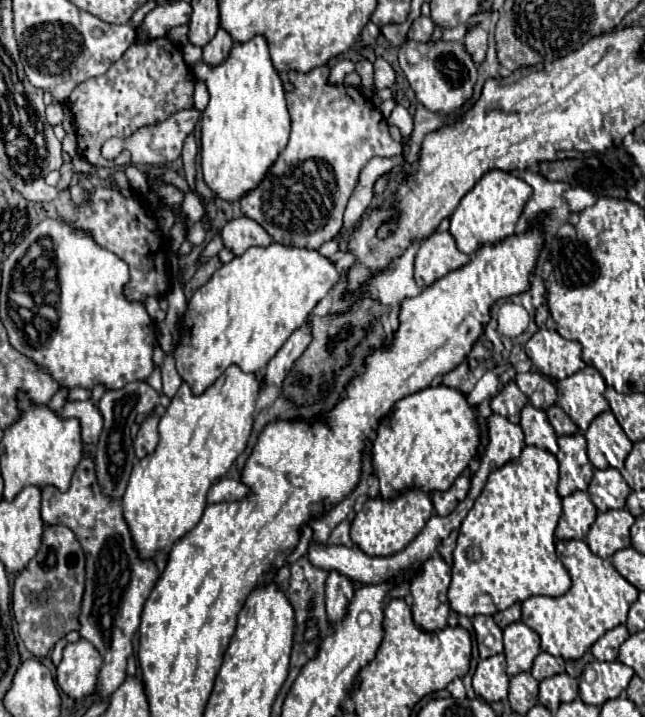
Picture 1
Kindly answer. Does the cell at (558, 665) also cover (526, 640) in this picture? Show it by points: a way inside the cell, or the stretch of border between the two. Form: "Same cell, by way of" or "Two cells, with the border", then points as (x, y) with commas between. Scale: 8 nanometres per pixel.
Two cells, with the border (530, 672), (534, 659), (541, 653), (541, 650)

